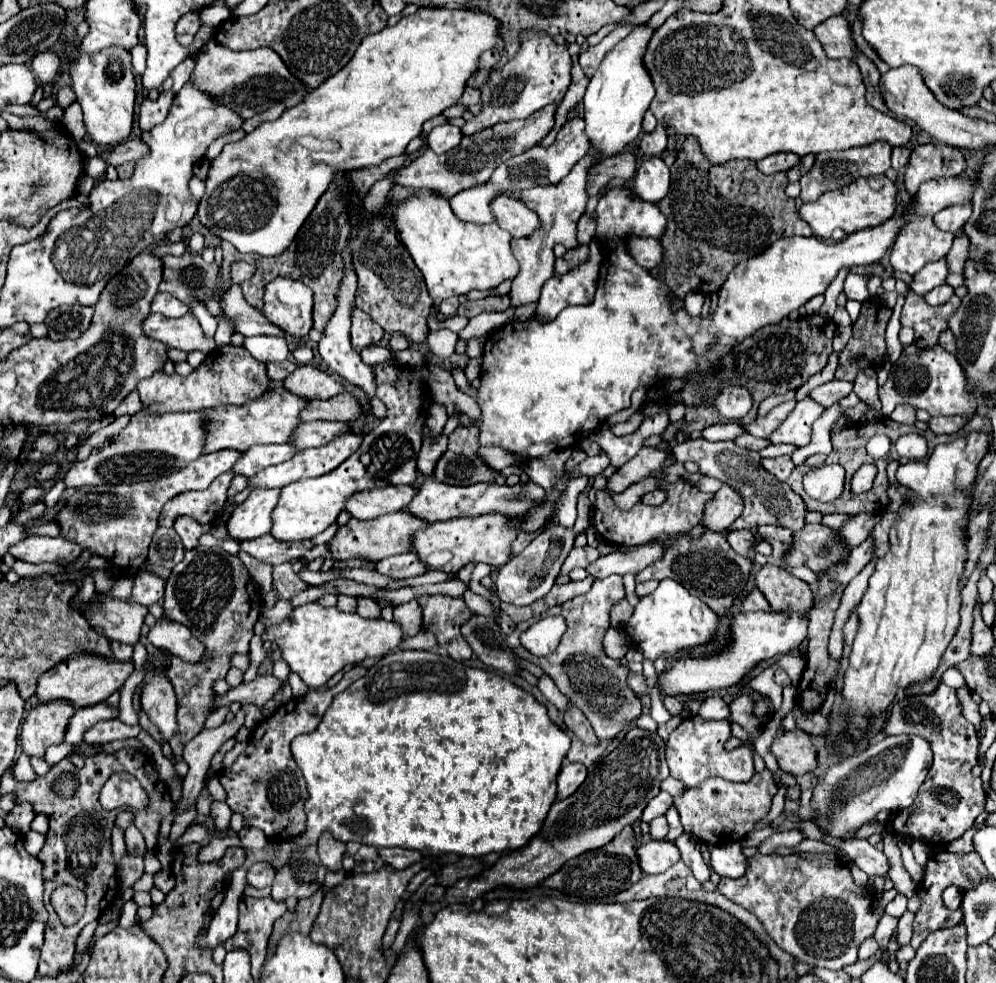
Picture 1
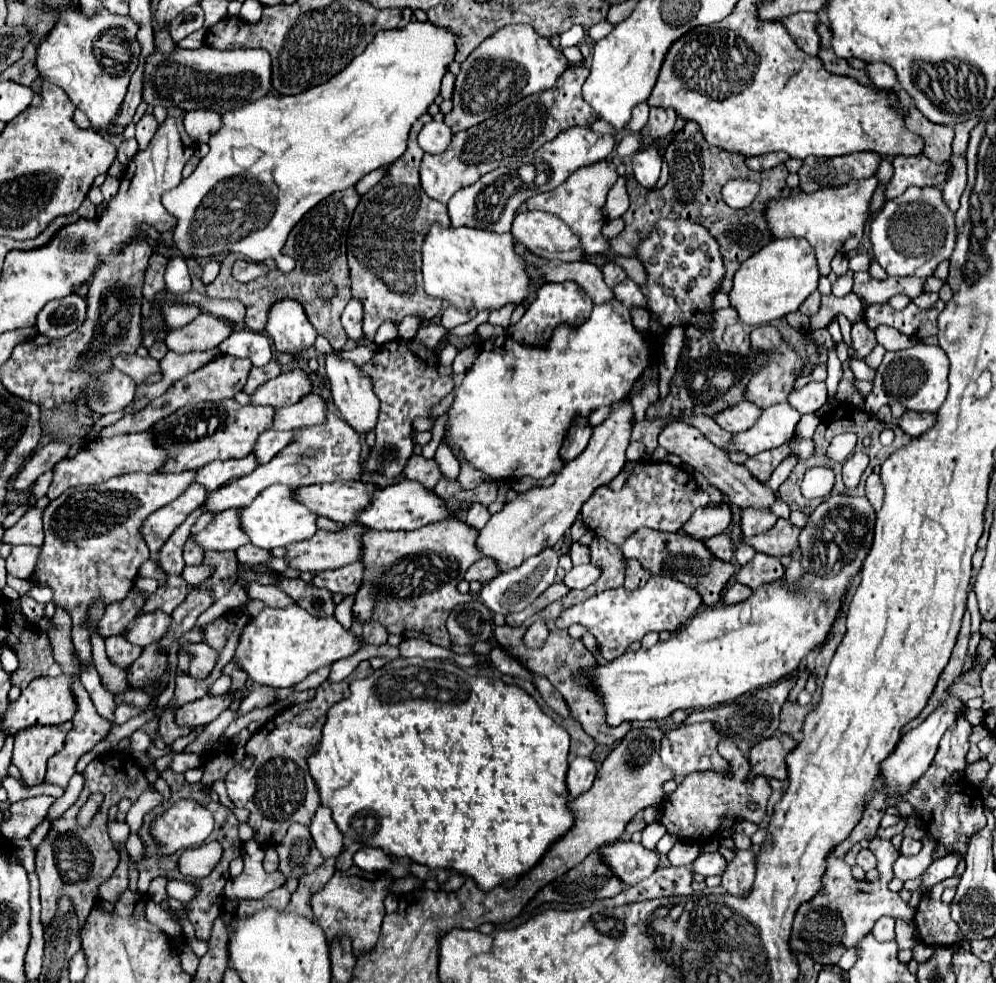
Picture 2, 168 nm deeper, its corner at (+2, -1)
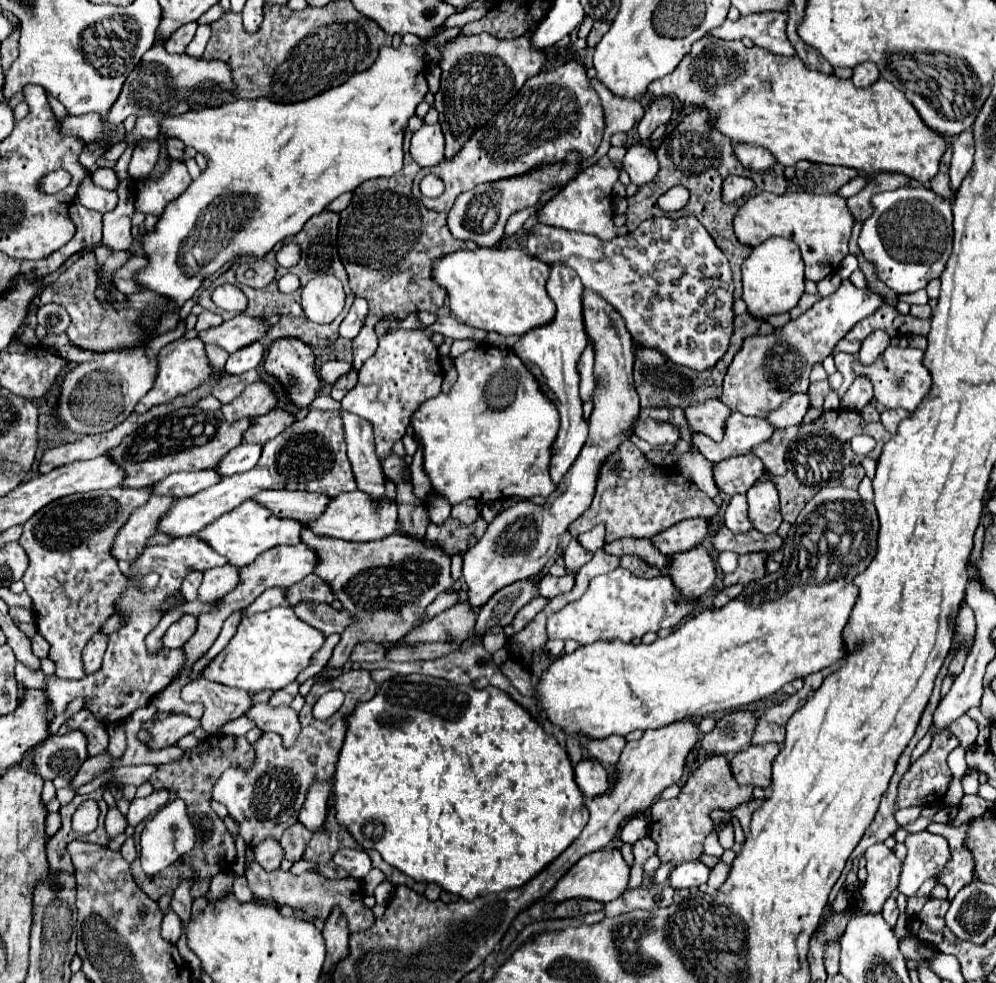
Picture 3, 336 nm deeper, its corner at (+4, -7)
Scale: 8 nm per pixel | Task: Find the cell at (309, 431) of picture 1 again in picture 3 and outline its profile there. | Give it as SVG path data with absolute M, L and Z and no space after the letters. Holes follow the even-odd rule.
M241 443L239 447L235 447L229 455L225 455L217 469L221 475L235 475L235 473L243 473L243 471L251 471L251 467L255 467L255 463L259 461L261 455L261 445L249 445L249 443Z

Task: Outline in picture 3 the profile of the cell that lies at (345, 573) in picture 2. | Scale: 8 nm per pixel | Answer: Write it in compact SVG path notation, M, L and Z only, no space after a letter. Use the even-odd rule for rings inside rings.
M315 573L307 575L303 581L289 587L287 597L289 597L289 605L295 605L299 601L323 601L323 603L335 601L331 587L327 587L327 583L323 583L323 579L319 579Z

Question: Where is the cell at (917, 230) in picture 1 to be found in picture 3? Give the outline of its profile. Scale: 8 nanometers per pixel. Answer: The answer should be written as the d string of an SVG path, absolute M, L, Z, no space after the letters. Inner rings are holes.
M901 187L873 197L875 213L863 223L859 247L877 269L879 279L897 295L925 289L931 279L941 277L953 243L951 201L929 187Z

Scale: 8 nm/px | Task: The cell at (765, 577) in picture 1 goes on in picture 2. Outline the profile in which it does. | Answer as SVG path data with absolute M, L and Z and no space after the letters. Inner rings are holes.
M755 553L755 557L739 567L739 571L735 573L735 579L751 589L757 589L757 585L769 583L769 581L777 581L783 577L783 565L777 557L769 557L763 553Z

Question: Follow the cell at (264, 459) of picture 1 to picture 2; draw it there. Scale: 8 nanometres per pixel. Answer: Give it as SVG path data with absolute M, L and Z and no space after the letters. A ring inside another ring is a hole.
M253 455L241 459L229 459L229 461L209 461L197 469L195 483L203 485L207 491L213 491L245 473L251 473L255 467L257 461Z

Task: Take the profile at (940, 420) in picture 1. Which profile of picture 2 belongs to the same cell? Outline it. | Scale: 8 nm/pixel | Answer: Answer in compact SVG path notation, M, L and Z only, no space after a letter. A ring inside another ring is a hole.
M905 411L903 417L899 419L899 427L911 437L919 437L921 433L925 433L925 429L933 427L933 421L935 421L935 413Z

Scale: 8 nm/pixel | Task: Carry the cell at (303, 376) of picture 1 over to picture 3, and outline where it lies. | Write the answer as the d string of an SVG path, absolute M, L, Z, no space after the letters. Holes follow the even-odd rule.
M257 381L247 387L233 403L221 407L227 421L237 421L241 417L261 417L267 411L275 409L279 403L279 393L265 381Z

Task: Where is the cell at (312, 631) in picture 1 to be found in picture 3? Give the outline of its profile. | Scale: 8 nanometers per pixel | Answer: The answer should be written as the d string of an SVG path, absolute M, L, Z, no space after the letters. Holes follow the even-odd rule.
M275 607L245 617L239 623L237 633L229 641L229 645L203 671L203 677L229 687L245 689L249 693L259 693L267 689L279 691L293 683L297 675L311 665L313 655L321 649L323 643L325 635L319 629L303 623L291 607Z

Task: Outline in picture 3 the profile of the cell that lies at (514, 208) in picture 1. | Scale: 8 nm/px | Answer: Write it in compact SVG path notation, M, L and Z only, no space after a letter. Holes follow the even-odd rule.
M667 215L643 221L635 231L613 241L601 241L593 235L573 233L567 229L537 223L527 231L529 255L547 265L563 263L571 267L585 289L599 291L625 319L629 333L643 347L651 347L667 355L673 363L693 367L697 371L713 367L727 351L733 333L733 281L727 257L715 245L709 231L695 217L671 219Z

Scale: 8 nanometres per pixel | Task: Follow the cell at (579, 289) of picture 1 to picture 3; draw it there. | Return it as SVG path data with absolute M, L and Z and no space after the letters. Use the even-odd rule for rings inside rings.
M559 263L551 265L547 291L557 307L557 313L547 325L539 325L539 327L533 327L533 331L527 331L513 347L515 355L519 355L523 361L535 363L543 371L549 389L559 399L557 409L561 415L561 427L553 443L553 451L551 451L553 455L551 455L551 465L549 465L551 479L555 483L559 483L559 479L567 473L567 469L573 465L581 447L587 441L587 423L583 419L583 409L581 409L581 399L579 399L579 375L577 375L579 355L589 341L587 331L583 327L583 289L585 287L577 279L575 271Z

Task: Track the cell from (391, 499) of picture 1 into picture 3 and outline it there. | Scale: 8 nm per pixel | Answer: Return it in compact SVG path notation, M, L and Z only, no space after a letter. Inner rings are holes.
M287 489L261 491L253 499L269 507L277 517L291 517L301 523L309 523L309 519L319 519L323 507L331 503L329 495L309 491L287 491Z

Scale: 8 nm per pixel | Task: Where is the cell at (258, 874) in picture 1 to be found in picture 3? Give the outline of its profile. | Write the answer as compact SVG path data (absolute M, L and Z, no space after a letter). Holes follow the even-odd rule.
M265 839L263 843L255 845L255 857L259 861L259 865L265 869L265 871L275 871L281 861L283 861L283 849L277 841L273 839Z

